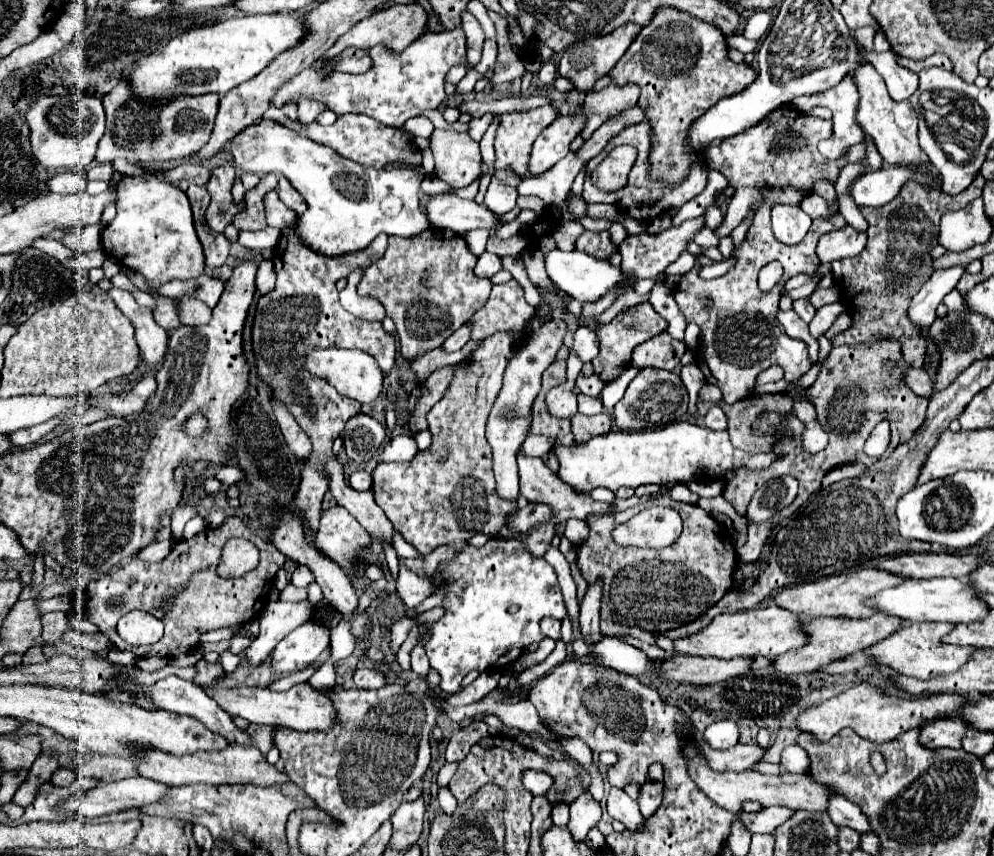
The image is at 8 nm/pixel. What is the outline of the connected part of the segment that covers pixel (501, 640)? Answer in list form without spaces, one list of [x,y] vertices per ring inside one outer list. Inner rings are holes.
[[[491,538],[481,548],[467,546],[455,560],[441,562],[441,568],[443,568],[443,582],[445,586],[449,586],[449,594],[443,604],[447,612],[441,620],[427,624],[433,636],[425,645],[425,651],[431,660],[431,666],[441,674],[439,688],[445,694],[455,694],[461,688],[463,678],[471,670],[483,672],[489,666],[503,668],[515,662],[527,650],[529,644],[541,642],[543,632],[539,630],[539,622],[543,616],[553,616],[559,620],[567,616],[555,570],[543,558],[531,556],[527,548],[517,540]]]

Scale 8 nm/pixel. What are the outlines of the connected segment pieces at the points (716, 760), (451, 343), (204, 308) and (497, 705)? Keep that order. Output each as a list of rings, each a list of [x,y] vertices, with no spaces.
[[[697,736],[697,742],[707,758],[708,766],[718,772],[749,770],[765,756],[765,748],[761,748],[759,744],[737,744],[727,750],[709,750],[701,736]]]
[[[471,320],[469,322],[465,322],[459,330],[455,330],[445,342],[443,342],[443,348],[447,350],[447,352],[455,352],[455,350],[459,350],[459,348],[463,348],[463,344],[467,342],[467,340],[471,340]]]
[[[179,298],[181,302],[181,318],[183,318],[183,324],[189,324],[189,326],[201,326],[201,324],[207,324],[211,320],[211,308],[205,304],[205,302],[197,302],[195,298]]]
[[[483,698],[481,702],[473,702],[469,706],[459,706],[453,708],[449,704],[443,704],[441,710],[445,714],[449,714],[449,718],[453,722],[463,722],[469,716],[481,716],[481,714],[495,714],[501,718],[501,722],[505,726],[511,728],[519,728],[523,732],[539,732],[541,736],[549,738],[549,740],[557,740],[553,738],[553,734],[549,734],[545,730],[545,726],[541,726],[541,720],[537,718],[537,710],[531,702],[519,700],[519,702],[499,702],[495,698]]]

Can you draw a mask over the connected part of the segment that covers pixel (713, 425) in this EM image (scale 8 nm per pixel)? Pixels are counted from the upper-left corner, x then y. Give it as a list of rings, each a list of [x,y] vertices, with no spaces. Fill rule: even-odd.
[[[711,406],[709,412],[705,414],[703,422],[705,422],[705,426],[709,430],[722,431],[727,428],[727,418],[725,418],[725,414],[723,414],[723,410],[719,406]]]

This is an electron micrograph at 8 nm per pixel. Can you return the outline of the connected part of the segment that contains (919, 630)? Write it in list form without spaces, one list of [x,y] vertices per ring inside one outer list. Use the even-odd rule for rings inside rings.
[[[913,622],[905,624],[893,636],[881,640],[877,646],[871,646],[867,652],[877,660],[879,666],[889,666],[899,674],[913,676],[919,680],[931,680],[937,676],[953,674],[963,668],[973,654],[977,652],[973,646],[951,646],[943,642],[943,636],[949,634],[955,624],[949,622]]]

